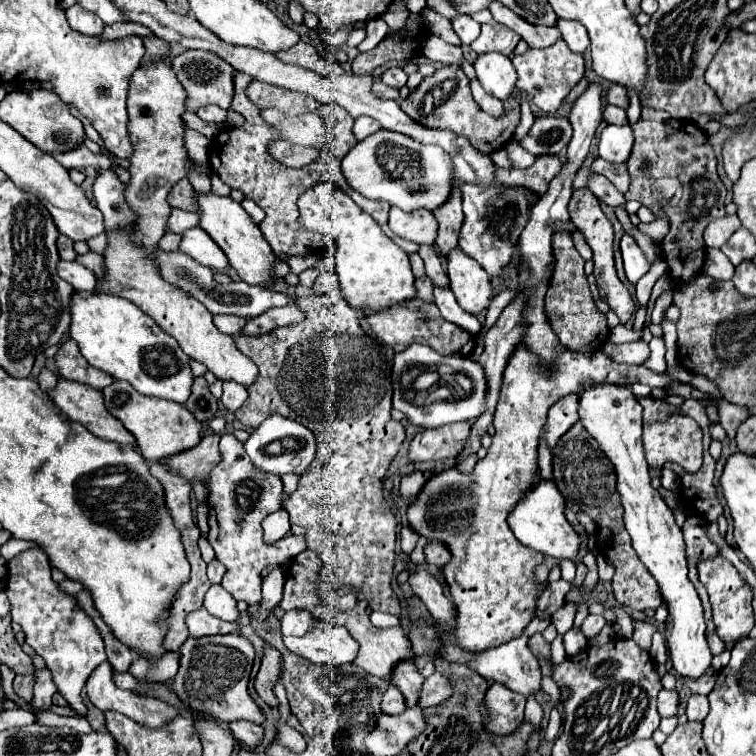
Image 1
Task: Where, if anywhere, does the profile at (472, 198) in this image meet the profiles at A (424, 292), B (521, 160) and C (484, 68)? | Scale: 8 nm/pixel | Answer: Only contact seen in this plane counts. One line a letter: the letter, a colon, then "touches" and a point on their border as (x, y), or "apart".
A: apart
B: apart
C: apart

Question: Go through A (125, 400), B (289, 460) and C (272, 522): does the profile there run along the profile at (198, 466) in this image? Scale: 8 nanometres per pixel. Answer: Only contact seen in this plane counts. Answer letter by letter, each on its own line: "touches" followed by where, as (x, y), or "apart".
A: touches (183, 451)
B: apart
C: apart

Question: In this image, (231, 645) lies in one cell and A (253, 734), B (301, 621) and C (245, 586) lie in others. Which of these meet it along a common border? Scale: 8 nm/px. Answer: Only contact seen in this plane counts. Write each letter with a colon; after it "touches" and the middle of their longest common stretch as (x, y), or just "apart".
A: touches (244, 719)
B: apart
C: apart

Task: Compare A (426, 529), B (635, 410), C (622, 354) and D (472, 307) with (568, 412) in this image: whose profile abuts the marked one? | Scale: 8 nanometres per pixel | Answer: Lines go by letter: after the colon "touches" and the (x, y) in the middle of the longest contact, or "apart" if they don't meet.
A: touches (549, 409)
B: touches (578, 406)
C: apart
D: apart

